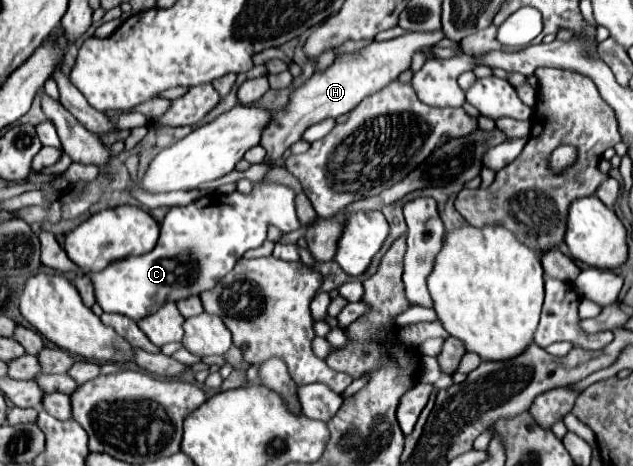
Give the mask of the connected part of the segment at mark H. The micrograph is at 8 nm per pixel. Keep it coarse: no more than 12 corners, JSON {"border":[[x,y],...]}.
{"border":[[444,32],[370,42],[312,74],[262,134],[272,166],[302,132],[354,110]]}

